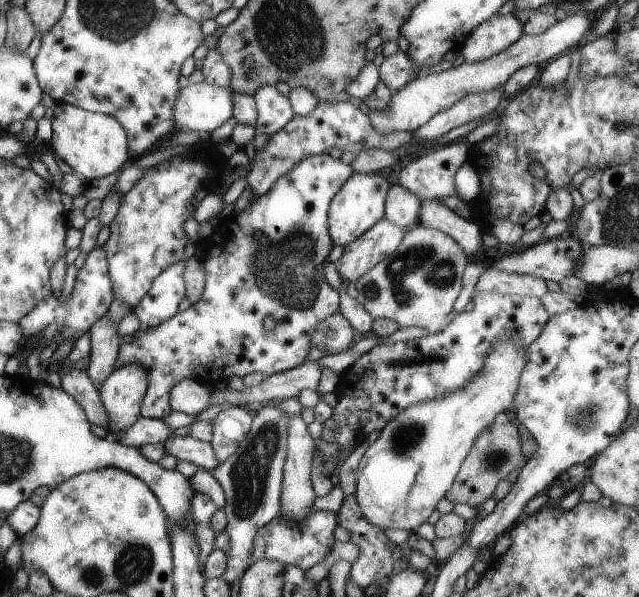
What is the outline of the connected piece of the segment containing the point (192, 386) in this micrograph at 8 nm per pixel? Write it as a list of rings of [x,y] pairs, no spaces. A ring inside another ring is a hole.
[[[183,379],[170,391],[171,409],[197,417],[209,407],[211,394],[207,387],[193,379]]]

